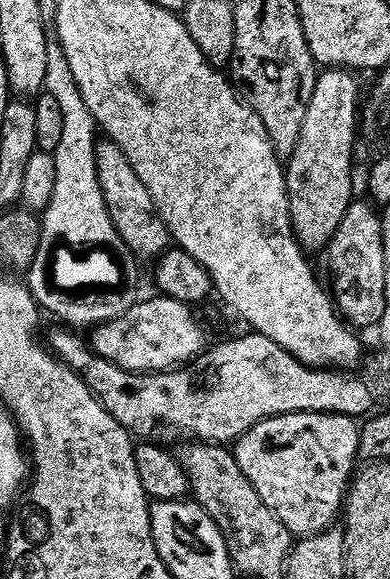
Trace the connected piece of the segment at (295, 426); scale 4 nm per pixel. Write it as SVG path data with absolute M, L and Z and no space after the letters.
M288 413L280 414L276 417L269 417L260 423L253 425L244 436L239 437L236 444L233 446L232 452L234 457L240 463L240 471L244 471L244 475L248 475L248 479L252 483L252 487L256 487L256 491L260 495L260 499L264 499L264 503L272 510L273 513L280 519L280 523L284 523L284 527L288 527L288 531L295 538L301 539L304 537L313 537L315 533L323 533L326 529L331 528L335 524L334 521L339 520L340 514L344 509L346 494L349 490L352 478L356 473L358 460L358 442L359 442L360 425L355 418L346 417L340 413Z

